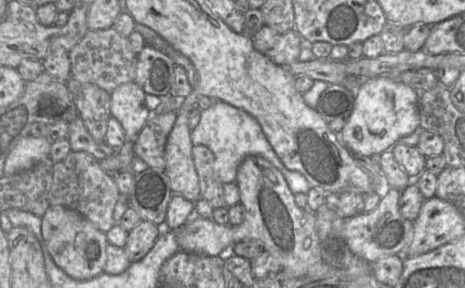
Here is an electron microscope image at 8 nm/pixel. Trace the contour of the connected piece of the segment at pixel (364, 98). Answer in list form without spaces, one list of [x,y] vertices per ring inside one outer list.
[[[387,76],[359,79],[362,82],[357,87],[353,111],[340,132],[341,141],[352,153],[359,153],[365,156],[377,153],[382,154],[386,150],[392,151],[393,146],[399,139],[420,129],[418,93],[412,87]]]

